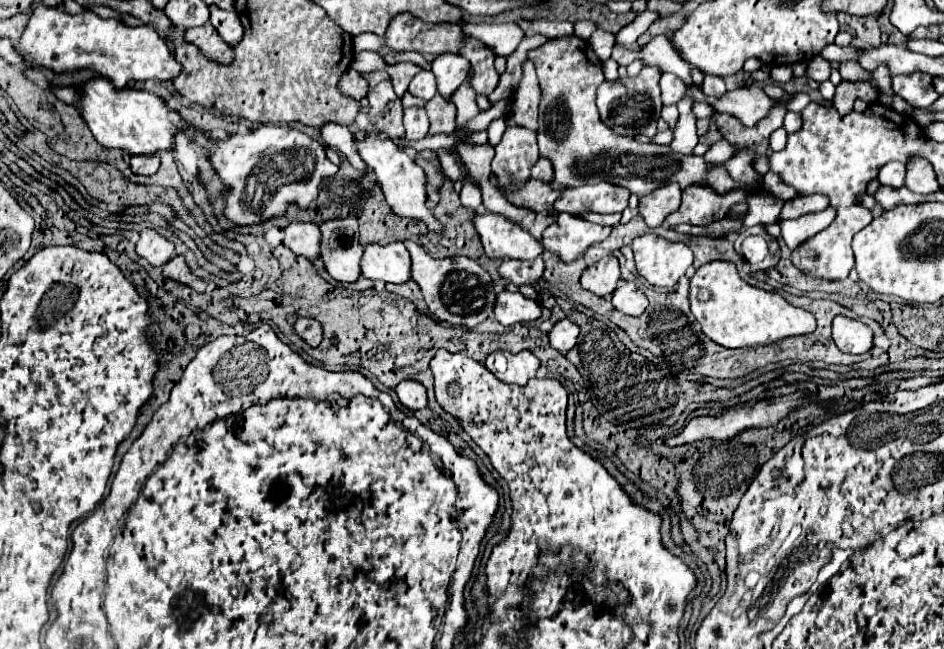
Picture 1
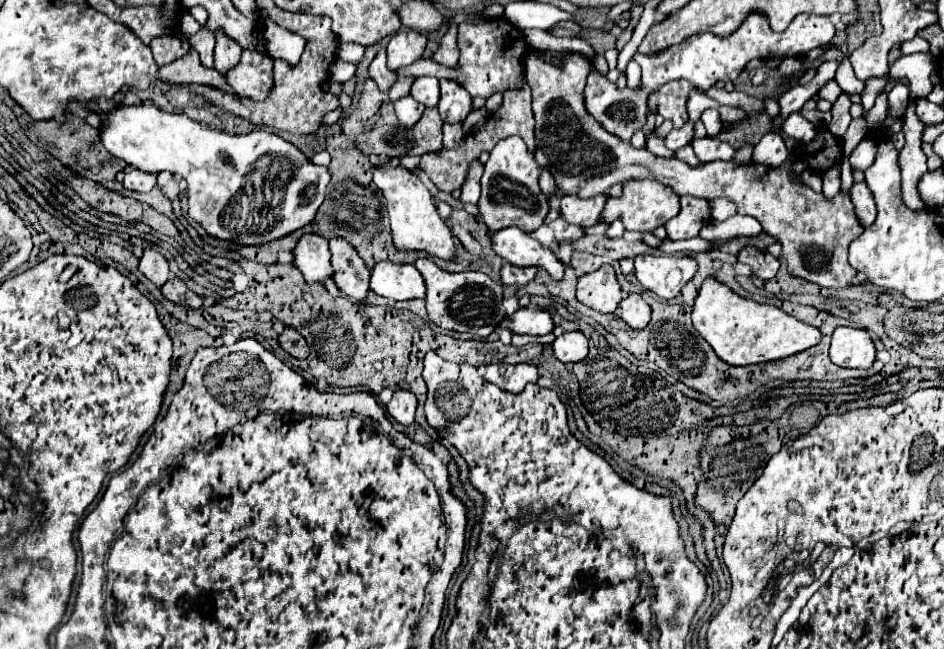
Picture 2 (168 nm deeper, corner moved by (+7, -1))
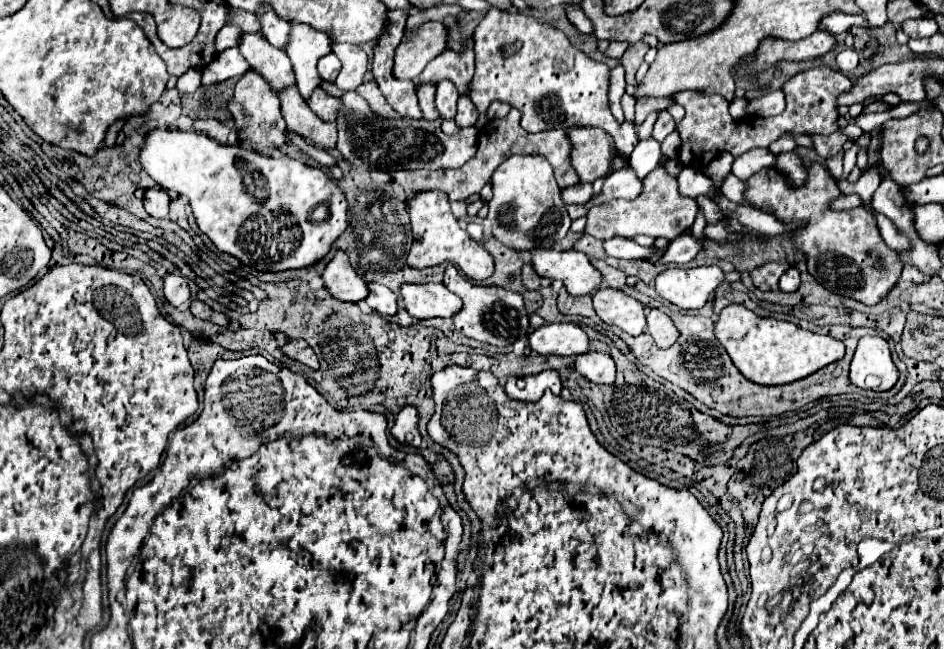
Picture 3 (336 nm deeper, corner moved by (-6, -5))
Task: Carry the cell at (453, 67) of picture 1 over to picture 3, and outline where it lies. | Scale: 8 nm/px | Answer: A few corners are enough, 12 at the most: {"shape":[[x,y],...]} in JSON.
{"shape":[[470,97],[458,101],[456,125],[460,129],[478,123],[478,111]]}

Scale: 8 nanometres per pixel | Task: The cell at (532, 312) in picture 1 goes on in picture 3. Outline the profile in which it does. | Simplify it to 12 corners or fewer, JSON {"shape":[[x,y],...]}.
{"shape":[[552,323],[528,335],[538,355],[576,357],[590,351],[574,323]]}

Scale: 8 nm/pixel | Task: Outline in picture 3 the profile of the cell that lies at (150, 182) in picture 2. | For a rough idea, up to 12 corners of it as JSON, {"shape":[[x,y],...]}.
{"shape":[[154,187],[144,195],[144,209],[156,219],[168,217],[170,197]]}

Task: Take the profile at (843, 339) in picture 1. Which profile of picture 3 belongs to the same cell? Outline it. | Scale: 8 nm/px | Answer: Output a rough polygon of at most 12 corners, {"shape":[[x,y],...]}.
{"shape":[[866,335],[850,365],[860,389],[888,391],[898,381],[888,341]]}

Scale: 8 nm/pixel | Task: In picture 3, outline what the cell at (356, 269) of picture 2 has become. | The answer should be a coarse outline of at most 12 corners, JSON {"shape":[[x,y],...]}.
{"shape":[[368,283],[366,303],[380,315],[396,315],[396,295],[386,285]]}

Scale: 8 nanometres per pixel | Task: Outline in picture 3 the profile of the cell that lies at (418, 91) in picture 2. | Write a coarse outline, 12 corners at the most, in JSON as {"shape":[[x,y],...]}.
{"shape":[[448,81],[436,89],[442,119],[454,119],[458,91]]}

